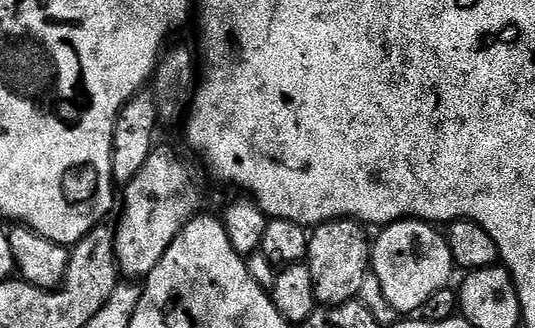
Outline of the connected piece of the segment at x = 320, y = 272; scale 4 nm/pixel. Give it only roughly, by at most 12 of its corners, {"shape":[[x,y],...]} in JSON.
{"shape":[[360,222],[310,232],[305,264],[320,306],[364,290],[371,243]]}

